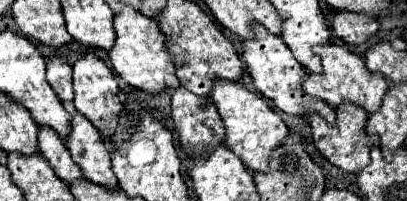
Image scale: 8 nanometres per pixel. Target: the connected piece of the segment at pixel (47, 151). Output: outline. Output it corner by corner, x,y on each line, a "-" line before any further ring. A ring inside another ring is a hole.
39,127
39,151
55,169
55,175
65,183
83,177
77,163
73,163
63,139
51,127

